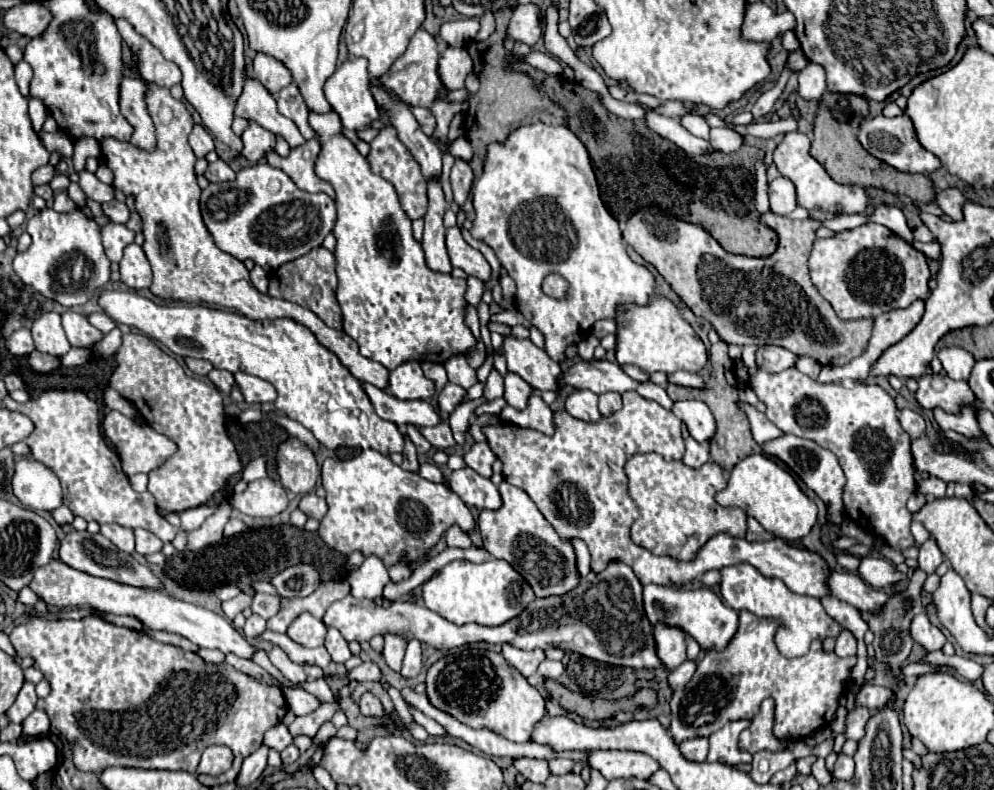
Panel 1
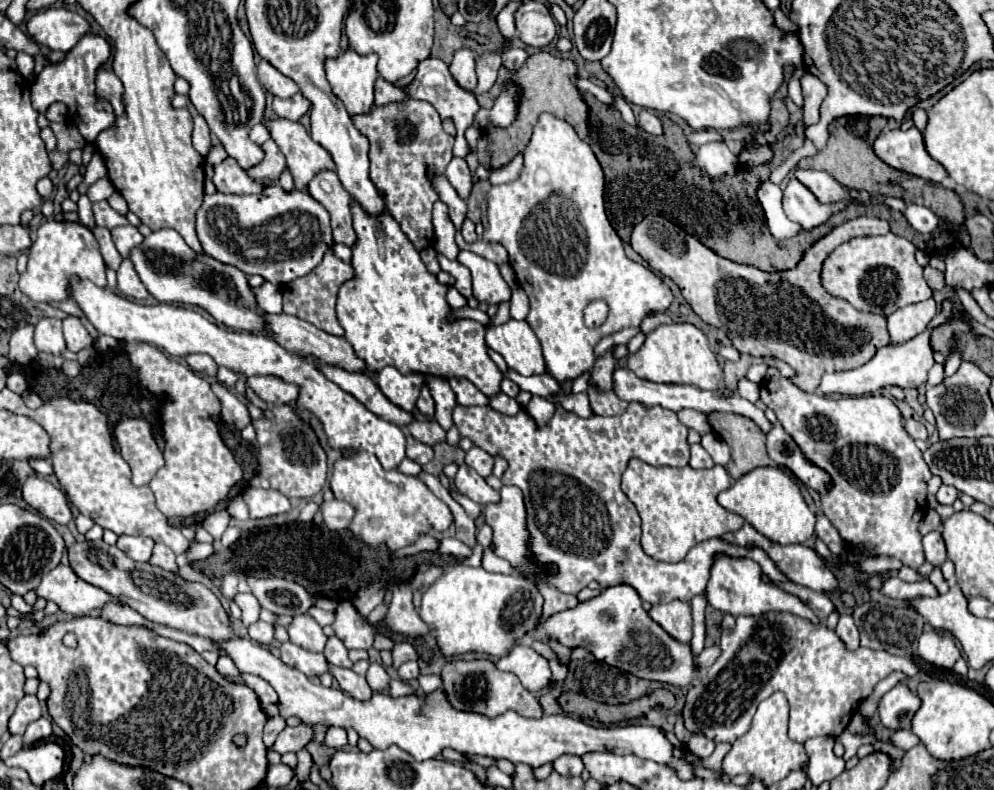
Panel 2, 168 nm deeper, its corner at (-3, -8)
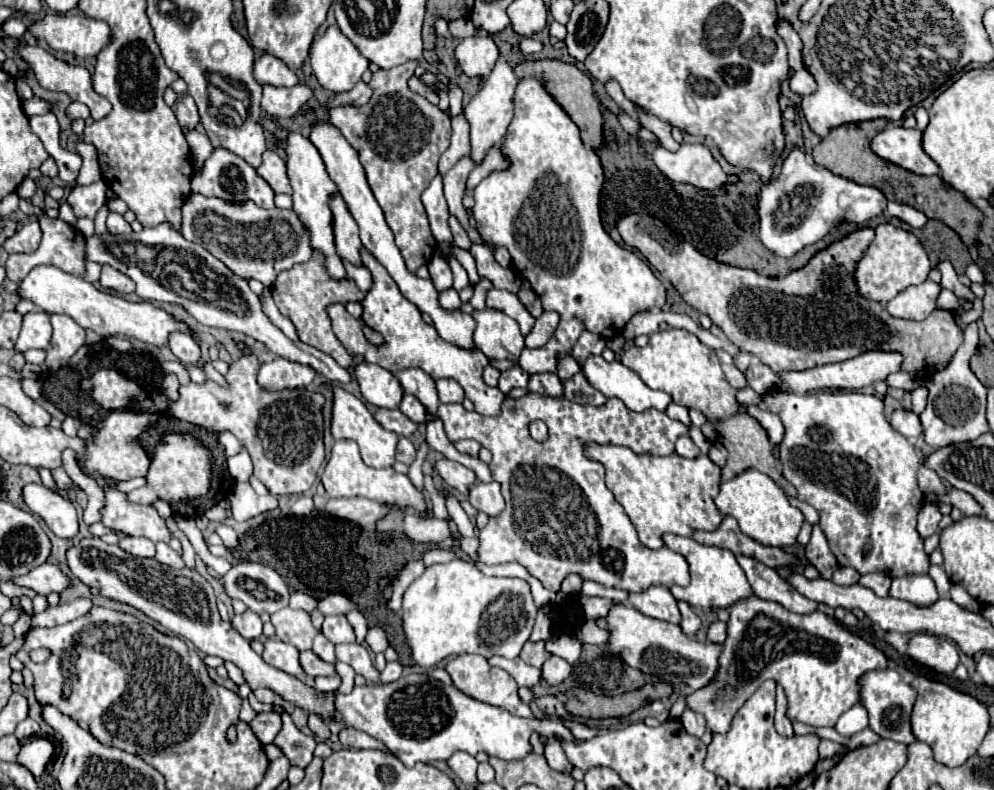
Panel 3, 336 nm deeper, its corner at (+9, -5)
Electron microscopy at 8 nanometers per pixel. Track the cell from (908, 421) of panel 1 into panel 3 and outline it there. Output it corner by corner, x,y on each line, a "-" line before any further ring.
896,409
896,411
892,413
890,425
892,425
900,435
904,435
906,439
916,439
918,435
922,435
922,425
920,425
918,415
914,415
912,411
906,411
906,409

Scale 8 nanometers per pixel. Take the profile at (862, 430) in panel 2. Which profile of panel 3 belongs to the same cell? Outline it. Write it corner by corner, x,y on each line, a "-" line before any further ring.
772,391
764,395
764,401
772,413
780,415
786,429
778,447
782,475
796,487
796,497
818,511
820,527
838,565
852,567
860,575
884,573
888,577
904,577
912,573
928,573
930,559
924,551
924,541
916,531
916,517
926,499
916,483
916,473
922,461
916,447
886,421
884,403
876,395
856,391
818,391
806,395

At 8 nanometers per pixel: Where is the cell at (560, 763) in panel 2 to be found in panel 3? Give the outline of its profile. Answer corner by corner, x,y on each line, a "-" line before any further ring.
546,739
544,743
544,757
548,761
548,765
560,773
570,773
572,771
572,763
568,763
568,757
564,755
560,743
556,739

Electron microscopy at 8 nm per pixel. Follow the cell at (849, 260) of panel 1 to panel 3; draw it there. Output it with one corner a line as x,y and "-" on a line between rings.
882,223
876,227
876,239
872,241
864,259
860,259
858,263
856,283
860,295
864,295
866,299
876,299
886,305
892,297
896,297
906,287
926,281
930,269
932,263
914,233
894,227
890,223

